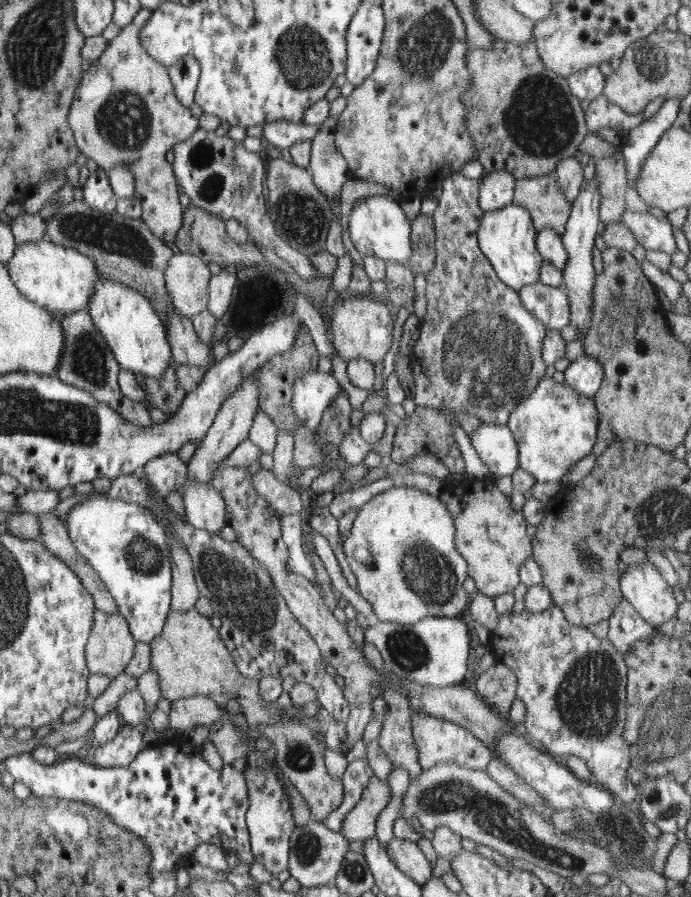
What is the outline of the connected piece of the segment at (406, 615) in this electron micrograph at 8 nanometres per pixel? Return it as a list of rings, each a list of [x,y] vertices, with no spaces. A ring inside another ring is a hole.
[[[396,484],[392,489],[372,497],[358,508],[350,535],[342,546],[348,564],[357,578],[358,592],[372,606],[374,621],[415,624],[426,617],[454,618],[458,616],[468,596],[462,582],[468,578],[464,558],[454,548],[454,524],[444,502],[430,493]]]

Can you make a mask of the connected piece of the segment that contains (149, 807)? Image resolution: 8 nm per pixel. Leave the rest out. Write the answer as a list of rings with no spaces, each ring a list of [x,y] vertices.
[[[176,740],[174,744],[166,744],[166,746],[163,746],[162,743],[162,746],[158,745],[154,746],[154,748],[148,748],[148,750],[145,749],[144,753],[140,753],[139,757],[137,757],[131,765],[126,767],[97,767],[93,765],[86,756],[75,756],[65,760],[61,764],[46,766],[37,762],[29,751],[6,758],[6,760],[4,760],[4,766],[6,770],[10,772],[10,776],[14,777],[15,782],[22,782],[28,786],[32,795],[45,800],[52,800],[52,798],[55,800],[64,799],[66,801],[86,803],[88,806],[94,805],[108,816],[111,816],[119,827],[125,828],[127,831],[134,833],[138,838],[143,839],[145,843],[148,843],[148,846],[151,847],[151,851],[153,852],[153,859],[149,865],[149,874],[152,877],[167,870],[177,870],[182,867],[188,868],[194,860],[194,850],[196,850],[197,846],[204,843],[213,844],[223,851],[226,850],[226,852],[230,850],[230,852],[238,854],[241,862],[245,862],[246,864],[250,864],[255,860],[254,855],[251,853],[250,831],[248,830],[246,819],[247,810],[250,808],[250,791],[247,787],[246,774],[244,774],[242,770],[239,770],[236,765],[225,764],[221,770],[216,770],[203,758],[201,749],[197,745],[192,746],[188,740],[186,740],[186,742],[184,742],[184,740]]]

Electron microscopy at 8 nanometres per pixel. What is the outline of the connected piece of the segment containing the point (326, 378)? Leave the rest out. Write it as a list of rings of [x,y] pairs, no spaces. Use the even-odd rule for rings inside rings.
[[[312,371],[304,373],[294,384],[294,409],[301,426],[315,430],[321,423],[327,406],[340,392],[340,385],[332,373]]]

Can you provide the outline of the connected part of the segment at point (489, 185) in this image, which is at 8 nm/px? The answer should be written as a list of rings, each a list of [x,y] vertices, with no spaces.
[[[506,171],[484,174],[479,183],[479,205],[483,212],[495,211],[512,203],[516,181],[515,176]]]

